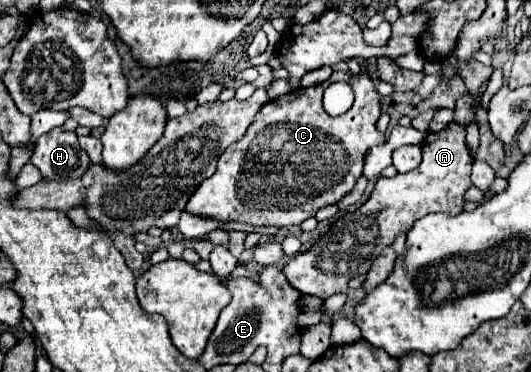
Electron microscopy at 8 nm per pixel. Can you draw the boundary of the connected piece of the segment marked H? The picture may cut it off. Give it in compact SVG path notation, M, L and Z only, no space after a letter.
M60 127L44 133L36 141L36 151L32 153L30 163L40 169L44 181L76 179L90 167L88 153L80 149L76 133Z

